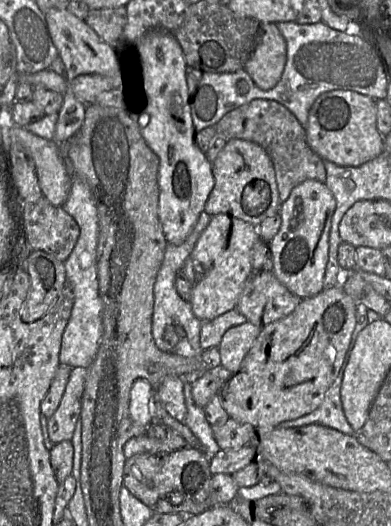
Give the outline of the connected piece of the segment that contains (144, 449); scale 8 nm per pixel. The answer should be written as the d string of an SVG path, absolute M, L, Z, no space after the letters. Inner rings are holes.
M153 428L148 434L129 439L124 445L125 457L137 454L162 455L188 447L187 441L173 430Z

